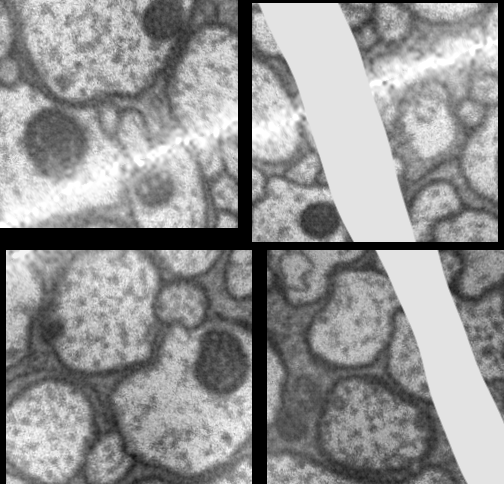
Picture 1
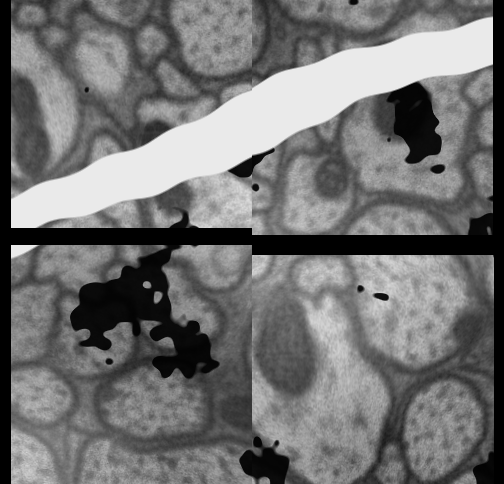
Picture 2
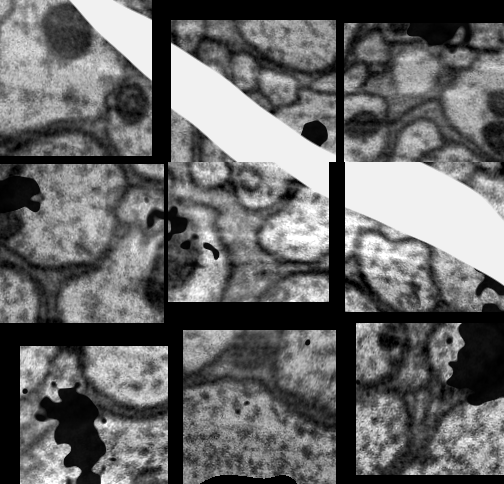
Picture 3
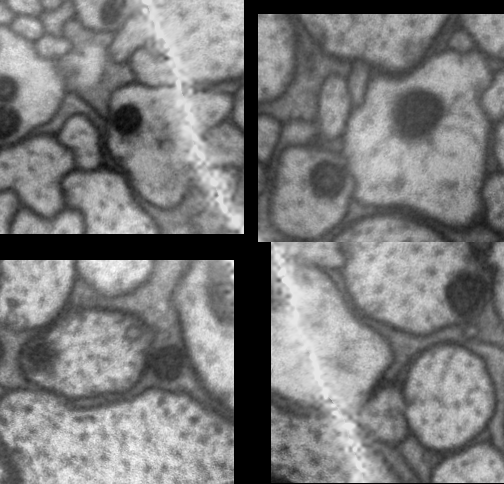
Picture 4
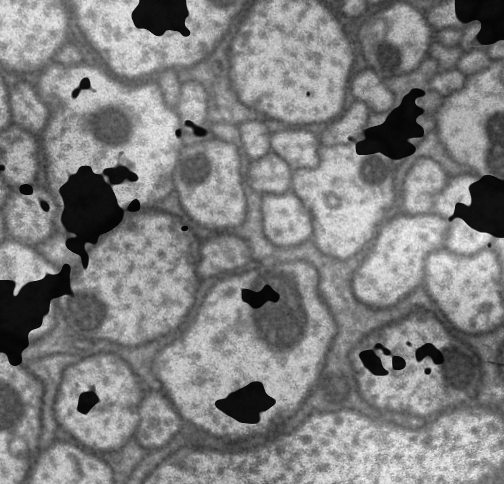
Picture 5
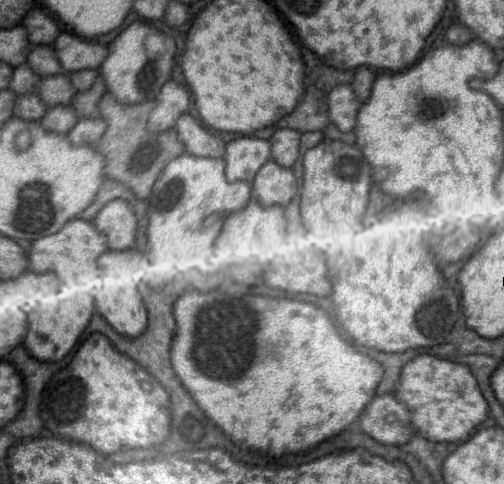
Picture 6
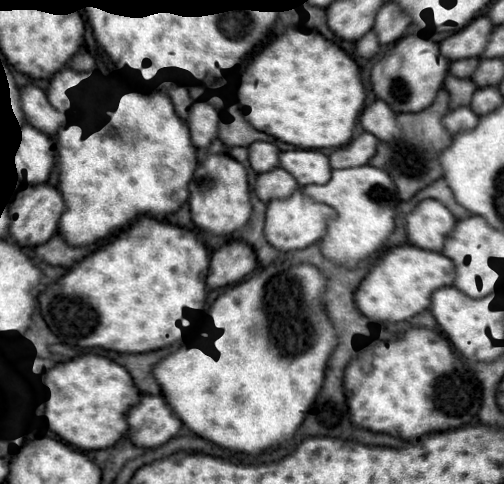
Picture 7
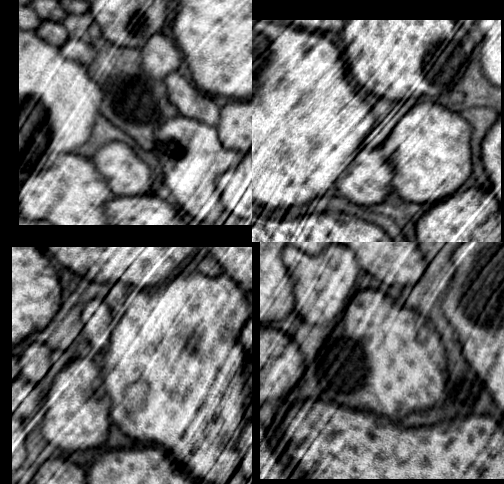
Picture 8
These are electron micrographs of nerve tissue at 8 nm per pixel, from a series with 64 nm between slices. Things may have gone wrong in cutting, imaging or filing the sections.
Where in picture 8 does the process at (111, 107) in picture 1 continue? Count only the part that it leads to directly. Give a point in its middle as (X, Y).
(117, 295)

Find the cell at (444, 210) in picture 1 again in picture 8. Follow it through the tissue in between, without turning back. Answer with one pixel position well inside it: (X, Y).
(126, 172)

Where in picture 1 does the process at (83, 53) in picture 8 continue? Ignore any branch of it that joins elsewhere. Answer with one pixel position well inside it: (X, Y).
(471, 115)

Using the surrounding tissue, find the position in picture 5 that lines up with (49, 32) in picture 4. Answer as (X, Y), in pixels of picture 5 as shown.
(453, 68)

